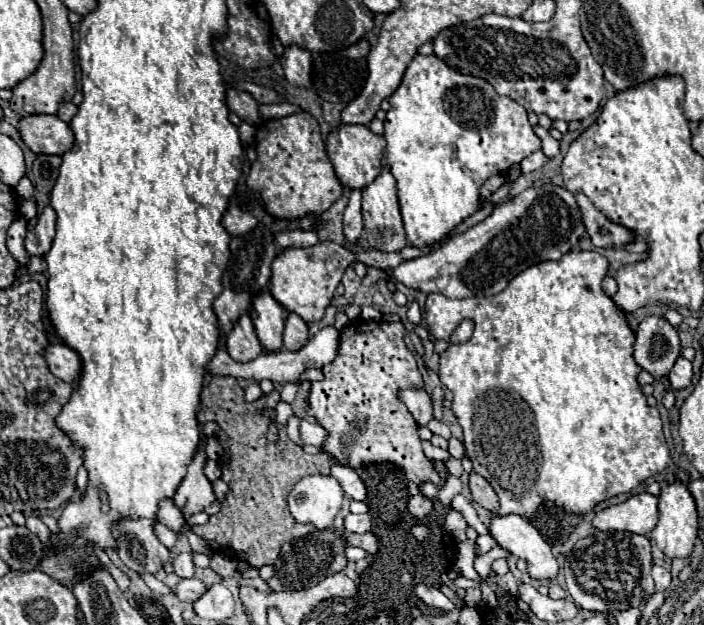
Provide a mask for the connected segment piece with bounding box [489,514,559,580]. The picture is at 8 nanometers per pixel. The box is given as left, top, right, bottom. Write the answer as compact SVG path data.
M509 514L493 516L491 536L509 550L515 558L527 562L527 574L533 580L553 580L557 578L559 564L551 552L551 546L541 538L541 534L531 526L529 520Z

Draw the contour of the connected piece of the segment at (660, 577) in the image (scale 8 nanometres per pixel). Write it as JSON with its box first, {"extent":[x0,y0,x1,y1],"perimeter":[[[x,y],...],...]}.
{"extent":[653,566,671,590],"perimeter":[[[653,566],[653,580],[655,580],[655,590],[667,590],[671,586],[671,574],[663,566]]]}

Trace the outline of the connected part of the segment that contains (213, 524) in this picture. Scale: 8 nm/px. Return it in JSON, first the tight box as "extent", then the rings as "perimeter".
{"extent":[193,376,329,568],"perimeter":[[[213,376],[209,386],[201,394],[199,414],[211,414],[209,420],[221,426],[219,442],[225,450],[219,460],[223,480],[229,486],[229,492],[223,500],[221,510],[215,516],[209,516],[205,526],[193,526],[193,532],[207,540],[215,554],[225,554],[233,560],[249,562],[255,568],[273,564],[285,542],[303,538],[311,534],[313,526],[295,524],[287,510],[287,496],[295,482],[311,474],[329,474],[329,456],[307,454],[301,446],[291,442],[285,434],[285,426],[279,424],[277,444],[267,440],[269,420],[259,414],[261,408],[273,408],[279,402],[279,392],[273,390],[269,396],[259,398],[257,402],[245,402],[243,388],[233,376]]]}

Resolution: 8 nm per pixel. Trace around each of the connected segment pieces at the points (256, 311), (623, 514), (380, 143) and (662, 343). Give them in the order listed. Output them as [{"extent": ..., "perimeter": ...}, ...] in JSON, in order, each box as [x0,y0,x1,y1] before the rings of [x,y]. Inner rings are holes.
[{"extent":[251,292,285,352],"perimeter":[[[263,292],[253,300],[251,320],[255,326],[255,334],[267,352],[277,352],[283,348],[285,310],[279,302],[273,300],[269,292]]]},{"extent":[593,492,659,536],"perimeter":[[[649,492],[635,494],[629,500],[595,514],[593,526],[597,530],[623,530],[647,536],[655,528],[659,518],[657,504],[659,498]]]},{"extent":[327,126,385,188],"perimeter":[[[339,126],[333,130],[327,138],[327,154],[335,168],[337,178],[347,188],[365,188],[371,184],[379,172],[383,170],[383,158],[385,158],[385,140],[379,134],[373,134],[367,126]]]},{"extent":[633,316,679,380],"perimeter":[[[647,316],[639,322],[633,358],[641,370],[649,372],[655,380],[661,380],[669,374],[679,354],[677,330],[663,316]]]}]

